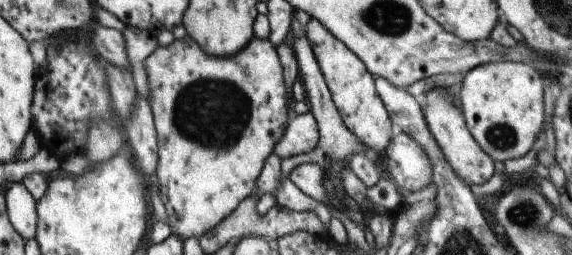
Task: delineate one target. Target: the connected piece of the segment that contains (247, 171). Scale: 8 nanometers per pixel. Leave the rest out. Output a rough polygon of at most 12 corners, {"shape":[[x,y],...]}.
{"shape":[[278,50],[144,59],[180,239],[255,189],[291,117]]}

